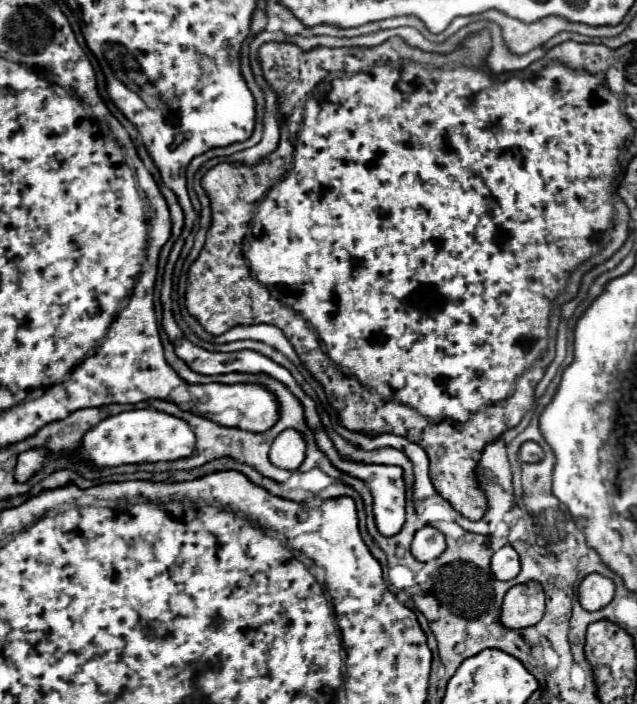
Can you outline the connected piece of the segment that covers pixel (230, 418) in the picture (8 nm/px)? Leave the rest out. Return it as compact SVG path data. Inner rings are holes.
M208 383L208 385L188 385L188 391L192 395L192 407L184 411L206 417L222 427L236 427L236 429L250 431L250 433L264 433L278 421L276 397L260 385Z

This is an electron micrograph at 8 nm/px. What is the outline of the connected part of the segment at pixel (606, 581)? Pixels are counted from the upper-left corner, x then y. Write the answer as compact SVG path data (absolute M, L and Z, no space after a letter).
M590 573L584 577L584 581L578 587L580 605L588 611L598 611L612 601L614 589L616 585L610 577L604 577L600 573Z

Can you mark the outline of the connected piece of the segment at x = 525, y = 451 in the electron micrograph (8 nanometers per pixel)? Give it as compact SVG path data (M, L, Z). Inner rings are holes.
M526 441L520 449L520 459L526 461L526 463L536 463L536 461L542 461L544 459L544 451L538 443L534 441Z

